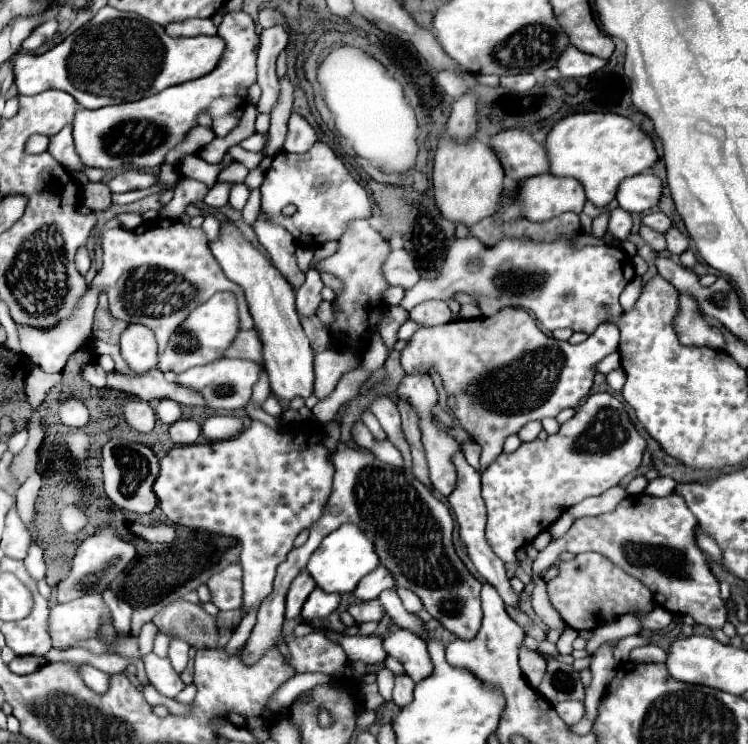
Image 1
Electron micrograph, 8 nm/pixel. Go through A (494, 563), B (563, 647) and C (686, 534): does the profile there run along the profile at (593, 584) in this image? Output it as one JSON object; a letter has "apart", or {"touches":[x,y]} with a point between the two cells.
{"A":"apart","B":{"touches":[571,627]},"C":{"touches":[622,569]}}

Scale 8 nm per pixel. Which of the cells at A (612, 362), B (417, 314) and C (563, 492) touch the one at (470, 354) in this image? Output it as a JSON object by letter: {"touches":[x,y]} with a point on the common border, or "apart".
{"A":{"touches":[603,358]},"B":{"touches":[436,325]},"C":{"touches":[492,462]}}

